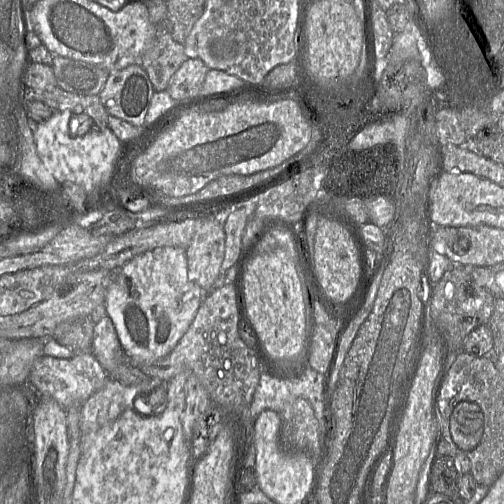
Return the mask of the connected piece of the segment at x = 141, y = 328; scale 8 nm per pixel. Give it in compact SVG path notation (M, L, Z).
M155 248L111 271L104 305L130 364L146 365L168 355L188 331L208 293L190 280L183 248Z

